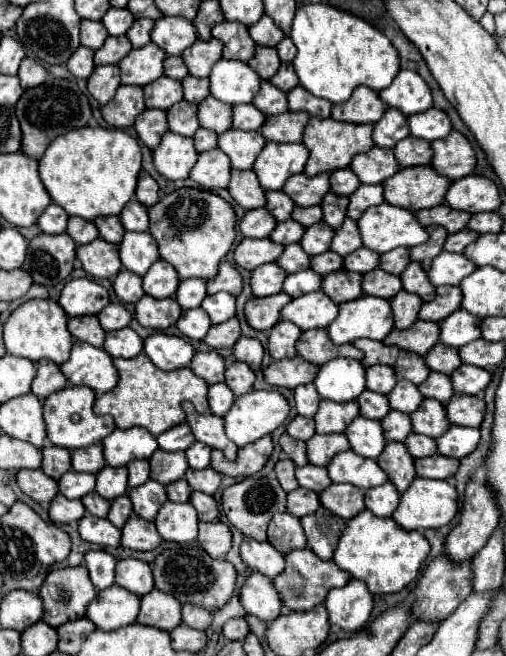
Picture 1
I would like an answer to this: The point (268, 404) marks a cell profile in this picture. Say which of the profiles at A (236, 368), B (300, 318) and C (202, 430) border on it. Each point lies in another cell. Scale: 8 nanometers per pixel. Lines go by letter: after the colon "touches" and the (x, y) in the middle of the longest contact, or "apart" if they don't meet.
A: touches (244, 393)
B: apart
C: touches (227, 434)

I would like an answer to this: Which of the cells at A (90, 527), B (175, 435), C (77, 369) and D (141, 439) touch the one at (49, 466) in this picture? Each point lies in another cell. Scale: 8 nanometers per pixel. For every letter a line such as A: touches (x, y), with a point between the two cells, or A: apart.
A: apart
B: apart
C: apart
D: apart

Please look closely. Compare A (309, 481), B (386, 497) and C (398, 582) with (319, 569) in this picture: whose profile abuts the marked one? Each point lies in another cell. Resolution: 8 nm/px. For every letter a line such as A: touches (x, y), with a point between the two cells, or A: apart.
A: apart
B: apart
C: touches (341, 568)

